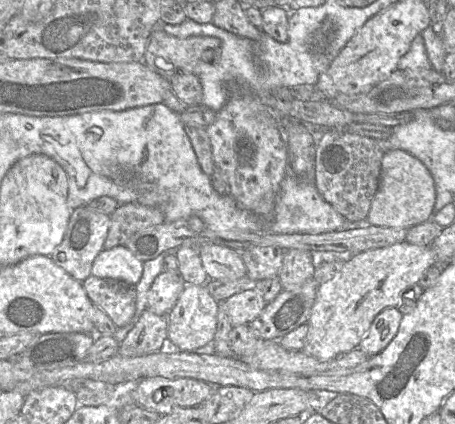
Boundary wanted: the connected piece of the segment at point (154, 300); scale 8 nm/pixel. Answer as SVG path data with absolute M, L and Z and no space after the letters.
M162 271L147 293L147 309L156 315L166 316L177 302L186 283L179 271Z

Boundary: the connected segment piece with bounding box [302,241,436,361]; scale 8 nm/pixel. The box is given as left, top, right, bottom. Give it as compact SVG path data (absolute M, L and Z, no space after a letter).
M407 241L352 255L332 278L319 286L307 321L308 335L302 351L320 361L329 361L356 349L374 318L382 310L396 307L403 291L416 284L426 269L433 265L436 265L436 255L431 246L418 246Z

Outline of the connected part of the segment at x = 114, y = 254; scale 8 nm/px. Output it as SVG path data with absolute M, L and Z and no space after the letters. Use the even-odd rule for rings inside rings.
M125 245L102 250L95 258L91 275L103 279L123 281L135 286L141 279L143 262L138 260Z

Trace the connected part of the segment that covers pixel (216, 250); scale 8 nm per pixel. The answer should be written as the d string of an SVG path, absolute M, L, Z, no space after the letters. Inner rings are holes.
M215 242L200 244L198 251L209 280L237 280L246 276L246 267L238 251Z

